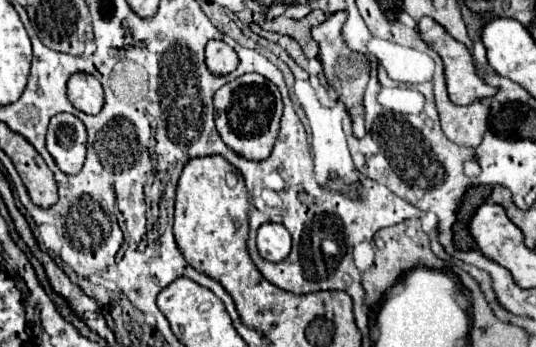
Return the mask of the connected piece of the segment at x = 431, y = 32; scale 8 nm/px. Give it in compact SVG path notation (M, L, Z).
M424 17L424 19L420 19L418 27L420 27L422 39L424 39L432 49L436 49L438 55L442 57L442 61L444 61L448 95L450 95L450 99L452 99L456 105L472 105L474 101L482 101L482 99L492 97L492 95L498 93L496 87L492 87L492 85L488 85L488 83L482 81L482 77L478 75L478 71L476 71L476 67L474 67L472 53L466 49L466 45L458 43L440 23L436 23L436 21L430 19L430 17Z

